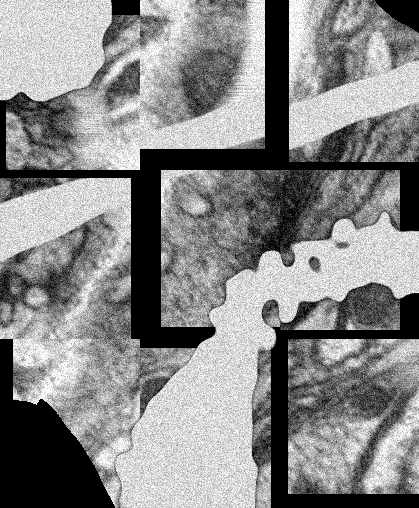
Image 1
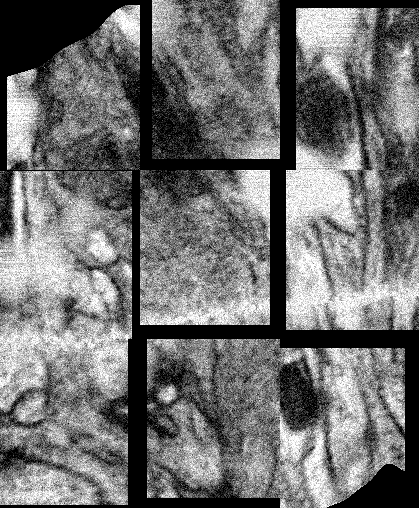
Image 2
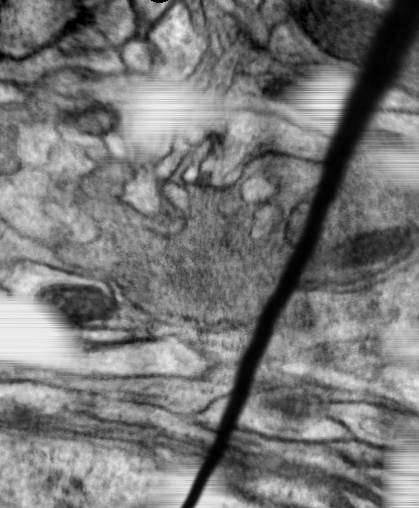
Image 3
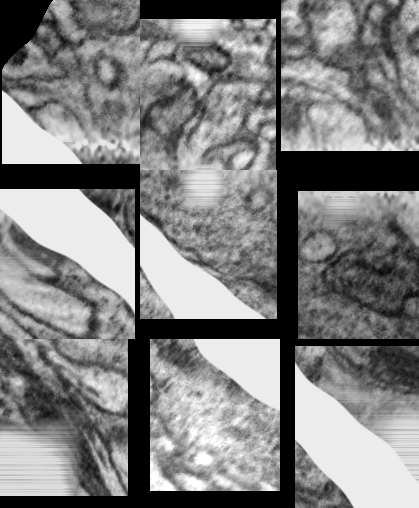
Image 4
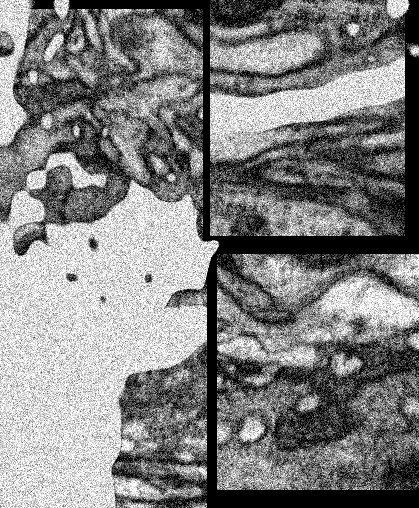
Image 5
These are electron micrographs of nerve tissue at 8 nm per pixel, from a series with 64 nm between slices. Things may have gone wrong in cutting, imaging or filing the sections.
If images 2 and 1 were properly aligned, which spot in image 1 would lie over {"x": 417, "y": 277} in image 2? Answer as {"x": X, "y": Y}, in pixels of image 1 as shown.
{"x": 318, "y": 434}

